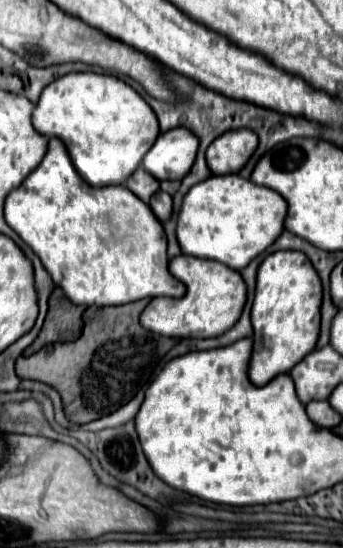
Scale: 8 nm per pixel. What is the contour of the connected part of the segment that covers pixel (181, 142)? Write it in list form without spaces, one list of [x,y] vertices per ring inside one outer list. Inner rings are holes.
[[[174,127],[158,135],[152,149],[144,155],[142,167],[158,181],[182,179],[190,171],[196,151],[198,137],[186,127]]]

